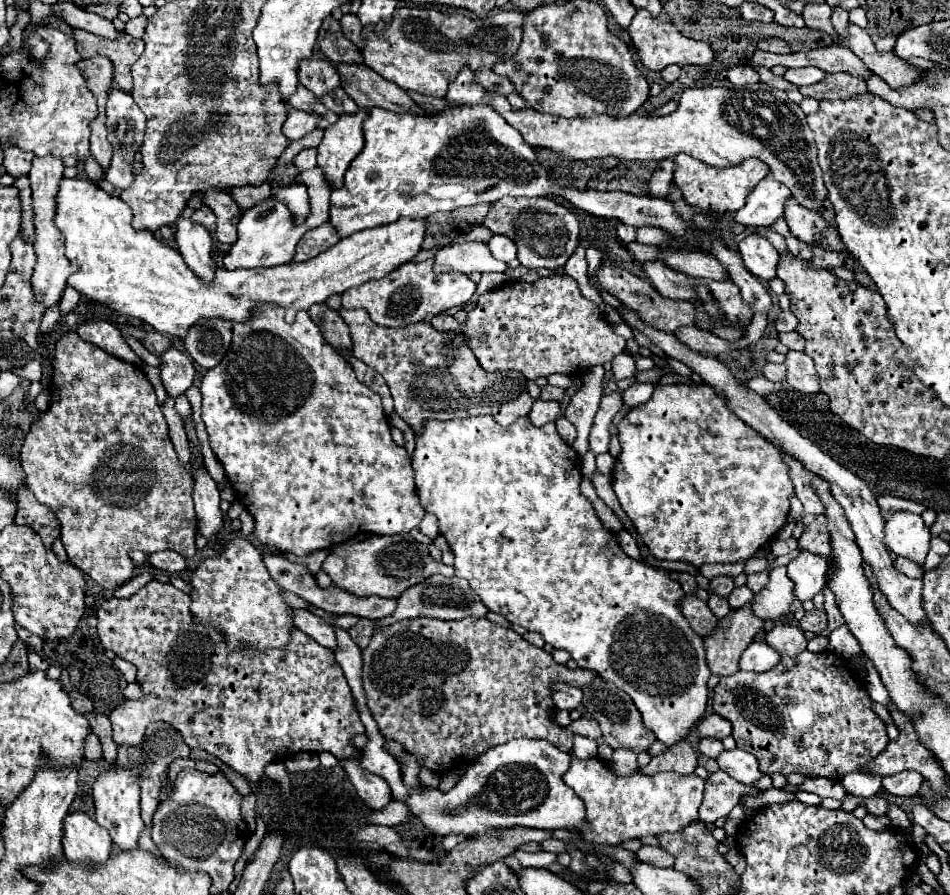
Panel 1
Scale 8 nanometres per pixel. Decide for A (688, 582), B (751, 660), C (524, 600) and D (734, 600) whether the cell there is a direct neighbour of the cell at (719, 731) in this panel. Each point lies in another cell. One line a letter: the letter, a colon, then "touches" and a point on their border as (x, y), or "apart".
A: apart
B: apart
C: touches (699, 721)
D: apart

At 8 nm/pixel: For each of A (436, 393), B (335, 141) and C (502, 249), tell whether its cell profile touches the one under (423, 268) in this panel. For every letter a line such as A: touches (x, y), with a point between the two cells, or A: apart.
A: touches (379, 323)
B: apart
C: apart

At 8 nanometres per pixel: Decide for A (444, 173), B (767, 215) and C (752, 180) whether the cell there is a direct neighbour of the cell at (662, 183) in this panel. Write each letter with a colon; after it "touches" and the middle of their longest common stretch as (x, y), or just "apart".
A: touches (657, 196)
B: apart
C: touches (673, 171)

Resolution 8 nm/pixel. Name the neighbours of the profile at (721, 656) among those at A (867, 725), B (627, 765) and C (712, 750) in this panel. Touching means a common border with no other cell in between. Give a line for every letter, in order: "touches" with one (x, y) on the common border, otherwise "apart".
A: touches (730, 674)
B: apart
C: apart

